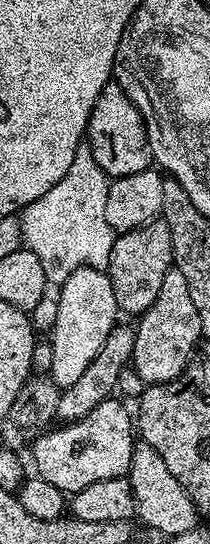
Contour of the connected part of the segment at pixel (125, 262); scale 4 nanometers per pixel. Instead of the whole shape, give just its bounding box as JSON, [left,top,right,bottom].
[107,218,174,314]

